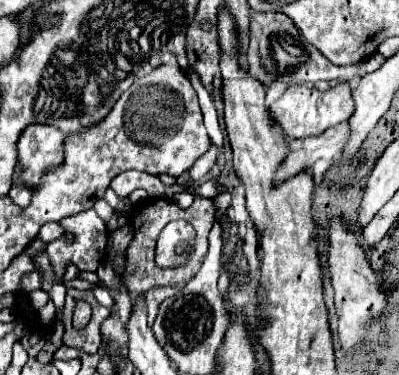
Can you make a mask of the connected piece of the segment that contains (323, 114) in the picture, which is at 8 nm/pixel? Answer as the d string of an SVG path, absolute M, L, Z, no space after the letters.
M338 82L336 86L320 92L320 90L304 90L302 84L292 84L284 92L284 96L276 100L274 106L270 106L270 112L276 118L276 122L282 126L286 136L290 138L316 136L316 134L322 134L326 128L336 126L352 116L354 112L352 88L348 82Z

